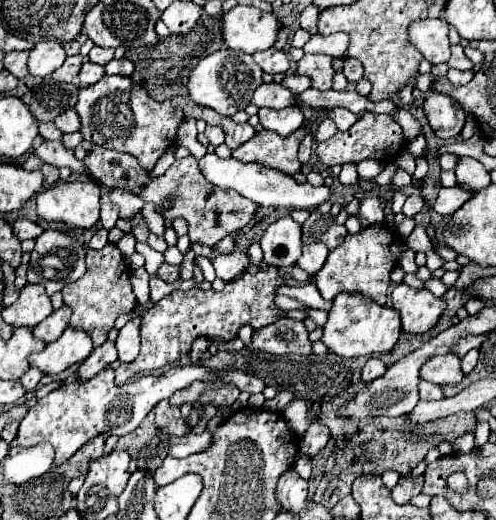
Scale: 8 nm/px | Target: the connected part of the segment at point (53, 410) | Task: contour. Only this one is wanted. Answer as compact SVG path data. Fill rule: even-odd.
M200 363L172 367L168 373L162 373L162 375L146 375L146 377L140 377L134 383L126 383L122 387L116 387L112 379L114 379L114 371L104 369L94 379L90 379L82 385L68 383L68 385L54 389L44 399L38 399L38 403L20 421L18 437L16 437L18 445L34 447L38 443L50 443L56 451L54 465L62 465L84 443L88 443L98 433L110 433L110 435L122 437L122 435L134 431L158 401L168 399L174 391L184 389L194 381L224 381L224 383L236 385L240 391L246 391L246 393L260 393L266 387L262 379L248 375L244 371L232 369L226 373L216 373Z

